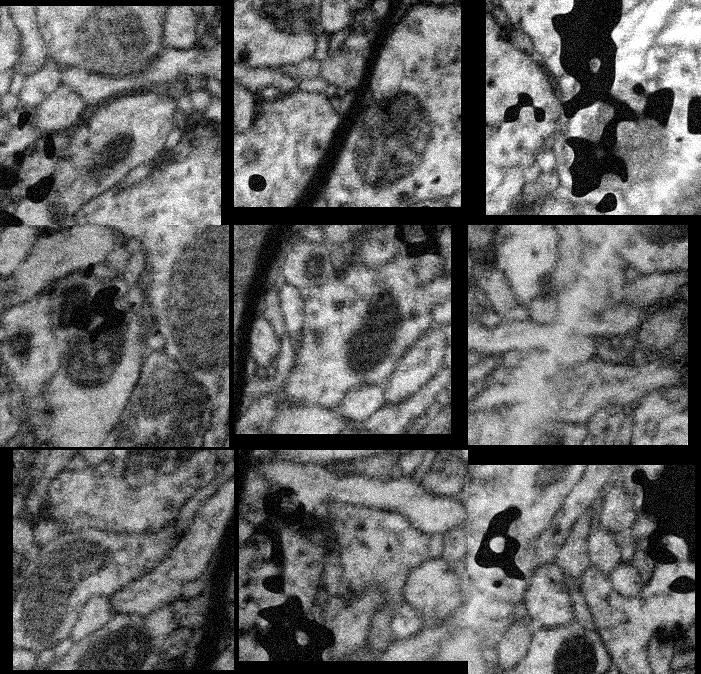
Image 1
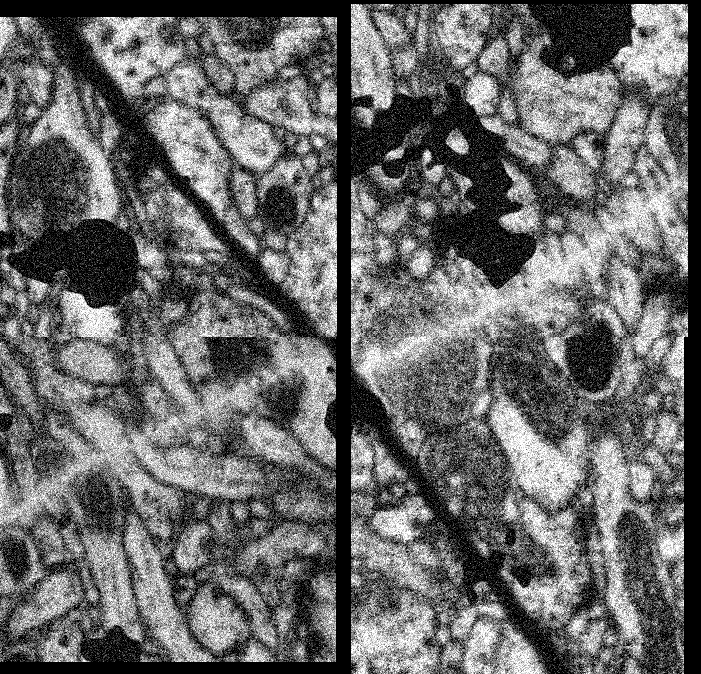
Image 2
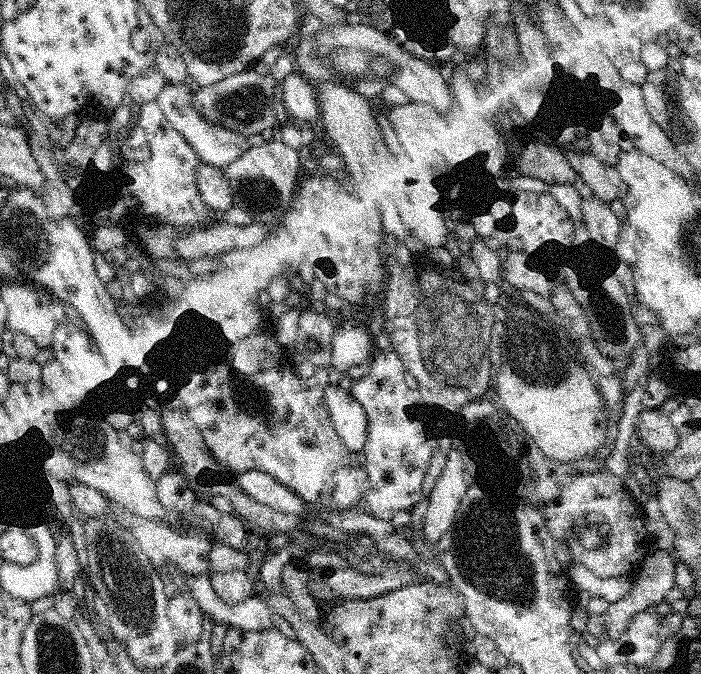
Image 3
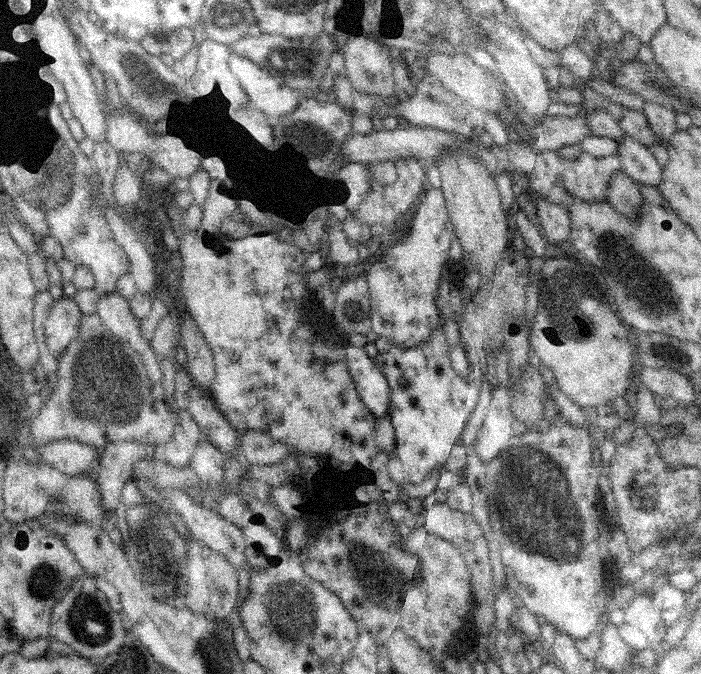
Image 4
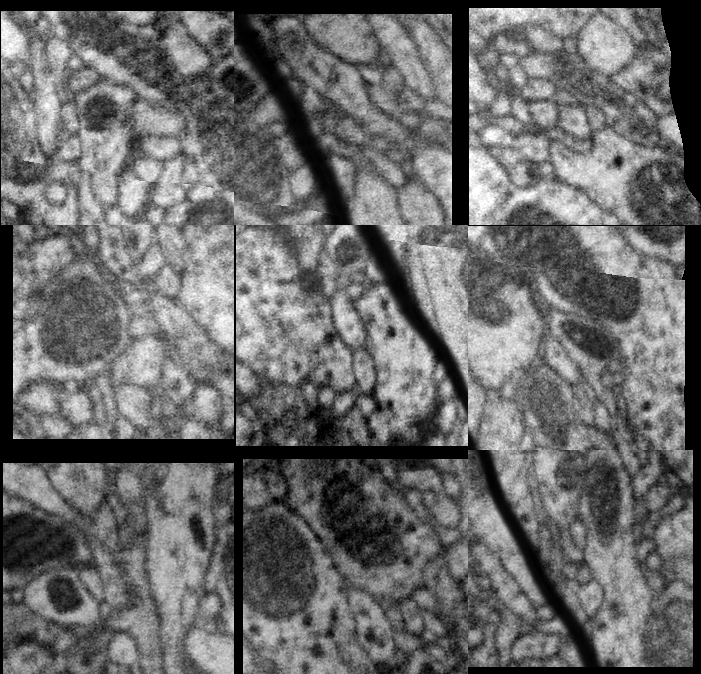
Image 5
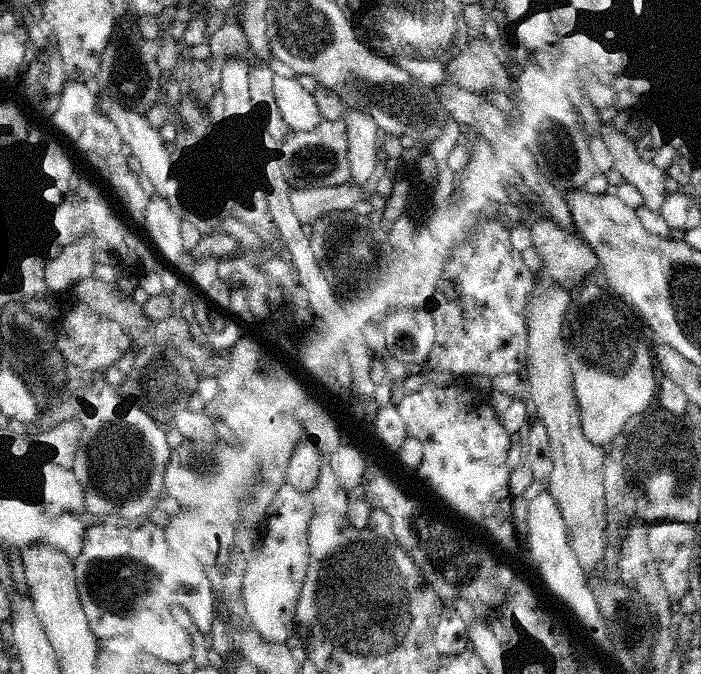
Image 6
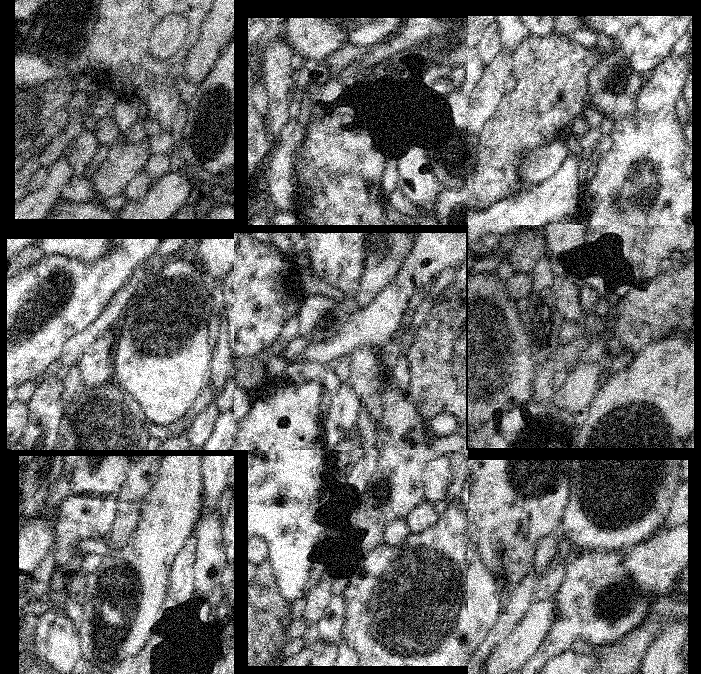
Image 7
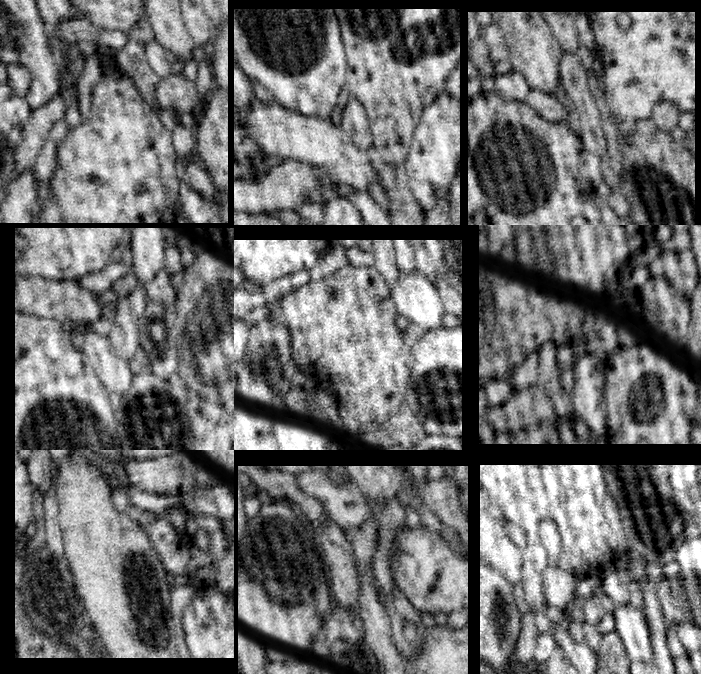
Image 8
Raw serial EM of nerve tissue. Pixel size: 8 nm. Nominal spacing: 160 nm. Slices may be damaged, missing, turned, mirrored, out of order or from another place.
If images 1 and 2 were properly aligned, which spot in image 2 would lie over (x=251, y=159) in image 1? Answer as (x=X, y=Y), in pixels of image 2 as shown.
(x=396, y=245)

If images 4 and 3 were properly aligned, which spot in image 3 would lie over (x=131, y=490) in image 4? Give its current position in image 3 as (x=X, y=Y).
(x=100, y=537)

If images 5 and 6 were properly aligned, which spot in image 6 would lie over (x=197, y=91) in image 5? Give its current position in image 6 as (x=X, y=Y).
(x=296, y=169)

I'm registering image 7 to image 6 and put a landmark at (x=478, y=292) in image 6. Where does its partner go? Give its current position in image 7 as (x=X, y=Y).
(x=271, y=269)

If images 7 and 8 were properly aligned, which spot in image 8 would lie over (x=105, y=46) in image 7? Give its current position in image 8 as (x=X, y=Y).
(x=606, y=528)

